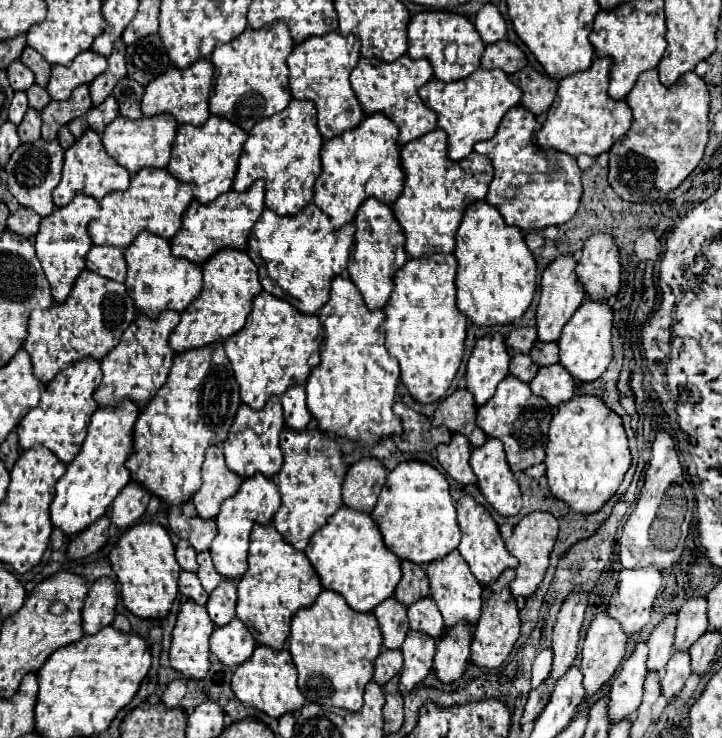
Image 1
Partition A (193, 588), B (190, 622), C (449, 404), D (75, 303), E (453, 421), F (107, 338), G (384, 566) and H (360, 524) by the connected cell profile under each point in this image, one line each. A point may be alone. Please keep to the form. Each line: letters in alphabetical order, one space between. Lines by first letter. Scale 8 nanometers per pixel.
A
B
C E
D F
G H

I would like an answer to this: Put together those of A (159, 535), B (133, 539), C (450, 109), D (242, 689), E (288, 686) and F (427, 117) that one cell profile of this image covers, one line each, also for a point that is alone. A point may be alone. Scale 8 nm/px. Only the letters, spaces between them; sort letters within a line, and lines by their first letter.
A B
C
D E
F

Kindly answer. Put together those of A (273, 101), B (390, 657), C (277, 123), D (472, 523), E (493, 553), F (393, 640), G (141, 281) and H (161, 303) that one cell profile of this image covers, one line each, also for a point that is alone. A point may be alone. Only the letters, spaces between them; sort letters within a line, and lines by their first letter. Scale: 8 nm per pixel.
A
B
C
D E
F
G H

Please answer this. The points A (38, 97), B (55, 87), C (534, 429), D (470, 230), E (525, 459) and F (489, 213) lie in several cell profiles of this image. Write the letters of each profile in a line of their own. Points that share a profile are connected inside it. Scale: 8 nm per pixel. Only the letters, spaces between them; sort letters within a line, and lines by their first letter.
A
B
C E
D F

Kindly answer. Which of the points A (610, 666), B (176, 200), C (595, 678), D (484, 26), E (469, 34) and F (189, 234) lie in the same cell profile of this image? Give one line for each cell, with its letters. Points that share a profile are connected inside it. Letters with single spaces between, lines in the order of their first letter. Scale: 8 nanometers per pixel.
A C
B
D
E
F

